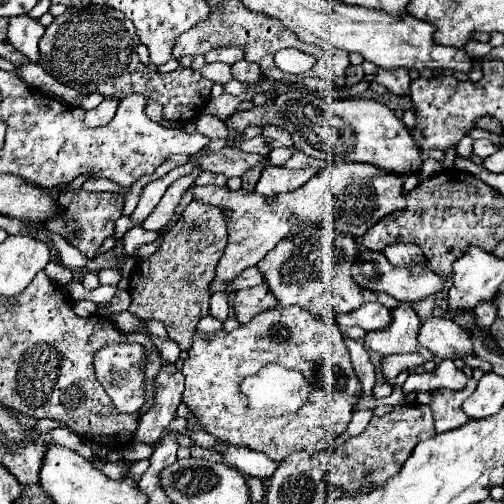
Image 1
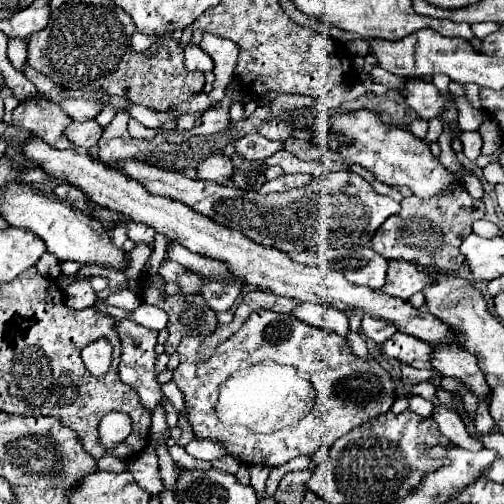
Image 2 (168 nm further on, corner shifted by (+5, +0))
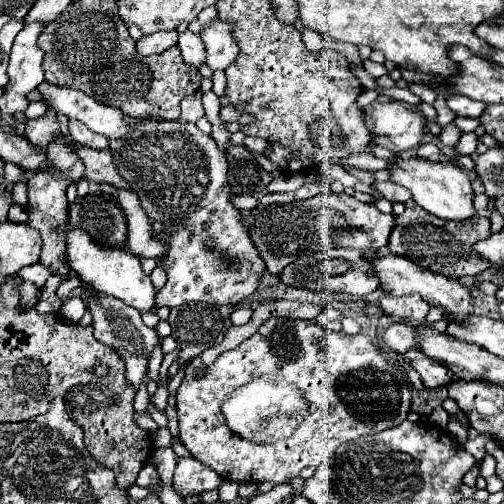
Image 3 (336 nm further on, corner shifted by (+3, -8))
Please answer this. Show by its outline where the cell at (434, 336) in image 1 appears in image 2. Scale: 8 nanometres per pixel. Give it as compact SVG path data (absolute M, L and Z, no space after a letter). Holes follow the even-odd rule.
M457 344L435 348L433 368L445 378L457 378L479 402L485 402L491 394L491 388L485 380L485 374L477 366L477 358Z

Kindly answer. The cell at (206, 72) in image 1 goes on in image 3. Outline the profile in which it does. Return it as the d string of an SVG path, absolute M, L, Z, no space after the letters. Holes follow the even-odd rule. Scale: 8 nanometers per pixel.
M191 30L179 34L179 42L177 42L179 50L181 50L181 56L183 56L183 62L193 66L193 68L201 68L205 64L205 46L203 46L203 40L193 34Z

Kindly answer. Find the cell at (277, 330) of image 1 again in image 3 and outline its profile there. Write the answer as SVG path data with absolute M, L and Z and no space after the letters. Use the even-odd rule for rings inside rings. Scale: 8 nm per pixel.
M269 318L251 338L241 342L237 348L223 352L215 366L211 366L211 370L203 378L195 378L197 366L199 358L187 362L183 370L185 378L177 390L181 442L193 458L213 468L225 480L233 482L289 482L303 468L317 468L321 462L329 460L339 444L363 434L377 434L387 428L399 426L407 418L411 406L411 388L407 382L407 374L399 366L391 364L377 350L369 336L361 333L346 335L341 332L325 332L317 322Z

